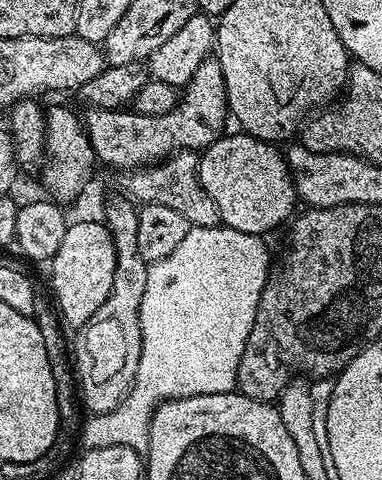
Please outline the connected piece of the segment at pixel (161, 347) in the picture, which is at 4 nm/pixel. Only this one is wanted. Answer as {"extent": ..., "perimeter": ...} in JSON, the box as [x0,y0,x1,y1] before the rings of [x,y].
{"extent":[82,224,270,451],"perimeter":[[[223,224],[214,228],[202,228],[201,226],[192,226],[186,232],[186,240],[166,256],[166,260],[158,260],[151,263],[148,267],[146,276],[146,296],[142,296],[140,305],[140,327],[142,328],[142,356],[138,360],[138,372],[136,379],[130,391],[120,402],[118,408],[114,408],[105,414],[92,414],[91,417],[83,423],[82,442],[88,448],[97,446],[128,446],[131,450],[143,451],[148,445],[148,427],[152,424],[152,414],[161,402],[169,402],[172,398],[189,398],[199,394],[226,394],[236,390],[236,369],[240,363],[240,357],[244,351],[246,340],[250,336],[250,328],[256,319],[256,309],[258,300],[264,291],[264,285],[268,283],[270,269],[268,270],[268,250],[264,247],[265,239],[263,237],[231,230],[229,226]]]}

